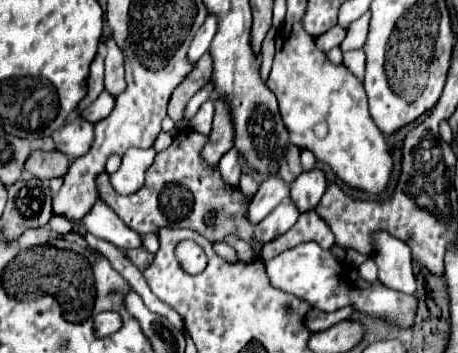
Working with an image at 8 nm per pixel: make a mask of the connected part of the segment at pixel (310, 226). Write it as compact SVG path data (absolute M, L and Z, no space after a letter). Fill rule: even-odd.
M308 210L306 214L300 214L298 222L282 236L278 236L274 242L268 242L262 246L262 260L270 260L274 256L278 256L280 252L294 248L296 244L314 240L318 242L324 250L328 250L334 244L334 234L332 230L326 226L326 222L322 218L318 218L318 214L314 210Z

